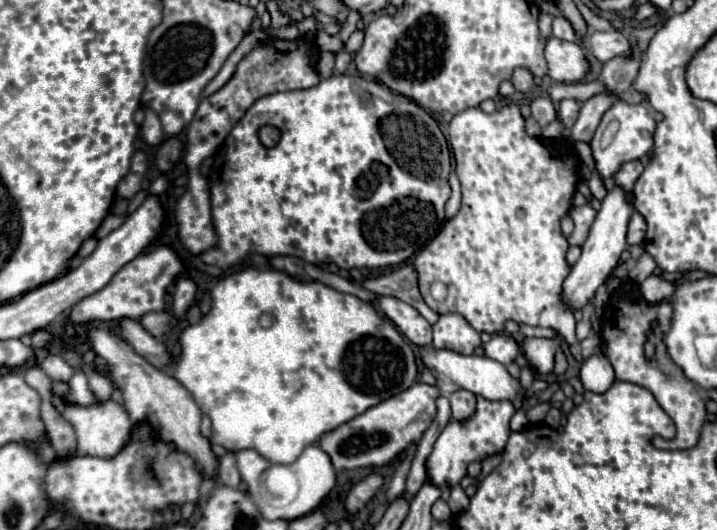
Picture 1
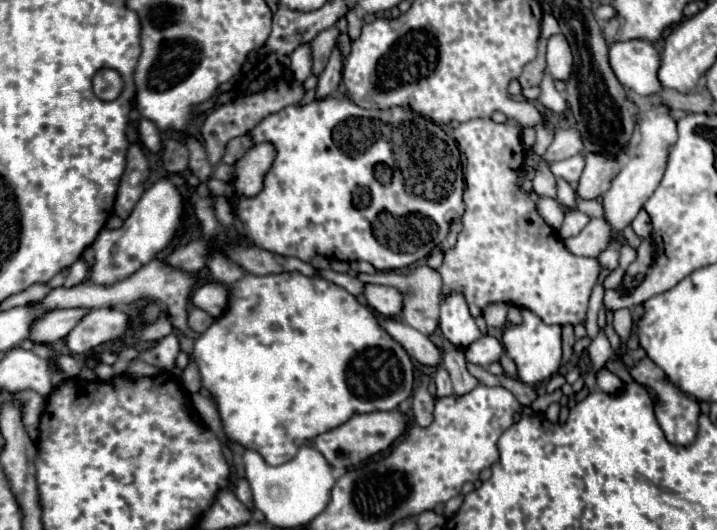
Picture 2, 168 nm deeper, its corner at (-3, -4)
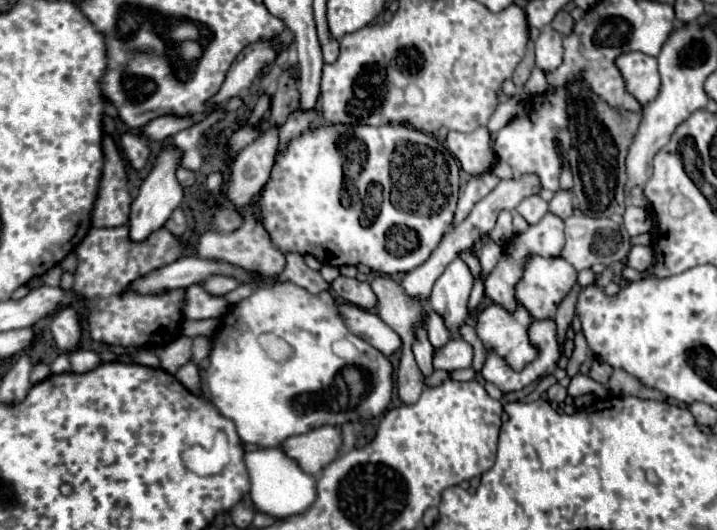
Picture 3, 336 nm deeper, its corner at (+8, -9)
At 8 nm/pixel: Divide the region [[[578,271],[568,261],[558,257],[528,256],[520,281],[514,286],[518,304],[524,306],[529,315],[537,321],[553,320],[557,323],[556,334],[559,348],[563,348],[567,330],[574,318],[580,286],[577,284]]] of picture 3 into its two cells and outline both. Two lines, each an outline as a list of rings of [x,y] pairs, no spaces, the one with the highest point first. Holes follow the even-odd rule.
[[[528,256],[520,281],[514,286],[514,296],[518,304],[524,306],[529,315],[537,321],[553,320],[558,305],[566,294],[577,284],[578,271],[568,261],[558,257]]]
[[[576,284],[570,293],[566,294],[565,299],[558,305],[555,315],[555,323],[557,323],[556,334],[559,348],[563,348],[563,341],[565,341],[567,330],[570,329],[572,319],[574,318],[577,296],[580,292],[580,286]]]

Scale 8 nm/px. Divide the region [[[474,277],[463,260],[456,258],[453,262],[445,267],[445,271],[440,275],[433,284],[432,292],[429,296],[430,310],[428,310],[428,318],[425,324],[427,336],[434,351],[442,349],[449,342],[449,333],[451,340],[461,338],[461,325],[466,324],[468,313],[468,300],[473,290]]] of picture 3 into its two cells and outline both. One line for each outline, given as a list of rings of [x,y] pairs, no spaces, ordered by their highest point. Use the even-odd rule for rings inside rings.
[[[456,258],[445,267],[445,271],[433,284],[429,296],[430,308],[444,318],[451,340],[461,338],[461,325],[466,324],[468,300],[473,290],[474,277],[463,260]]]
[[[431,309],[428,310],[428,318],[425,324],[427,336],[434,351],[442,349],[449,342],[449,332],[445,327],[444,318],[440,314],[434,313]]]

